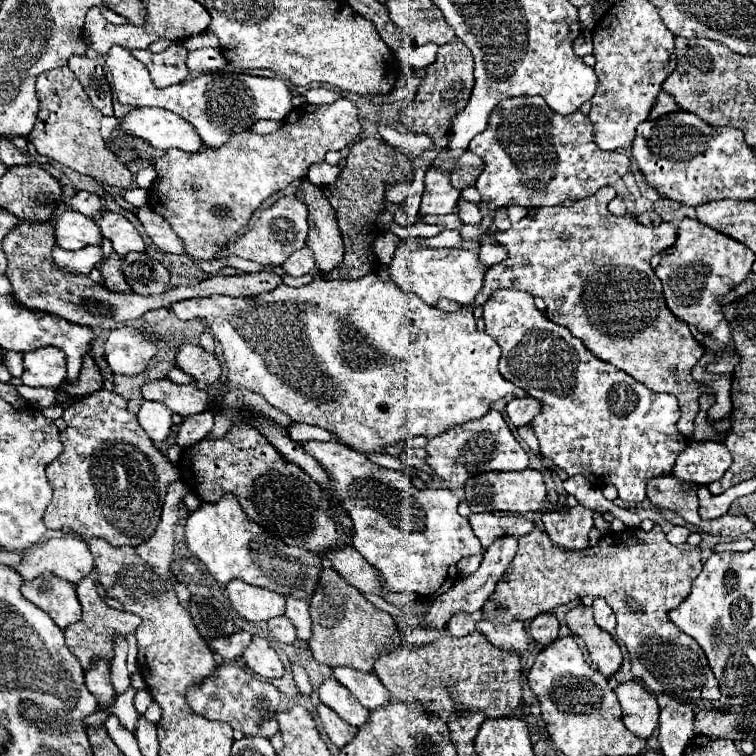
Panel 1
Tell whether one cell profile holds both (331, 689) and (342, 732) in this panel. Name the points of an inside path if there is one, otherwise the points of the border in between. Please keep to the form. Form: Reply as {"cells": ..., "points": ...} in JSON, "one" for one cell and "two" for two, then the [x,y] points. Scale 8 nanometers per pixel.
{"cells":"two","points":[[320,703],[325,704],[325,706],[329,706],[329,708],[332,708],[343,720],[345,720],[345,722],[348,722],[353,726],[359,727]]}

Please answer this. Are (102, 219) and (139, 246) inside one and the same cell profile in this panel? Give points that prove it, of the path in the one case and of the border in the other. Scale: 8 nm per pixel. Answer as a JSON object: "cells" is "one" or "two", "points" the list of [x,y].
{"cells":"one","points":[[104,225]]}

